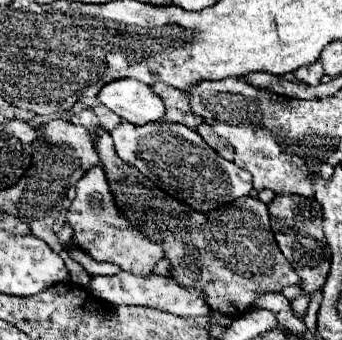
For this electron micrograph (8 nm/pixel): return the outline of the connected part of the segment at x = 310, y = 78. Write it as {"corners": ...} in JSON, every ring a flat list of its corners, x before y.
{"corners":[[319,62,311,64,311,66,305,66,305,68,299,68,295,72,295,78,303,84,309,84,309,86,317,86,323,78,323,66]]}

